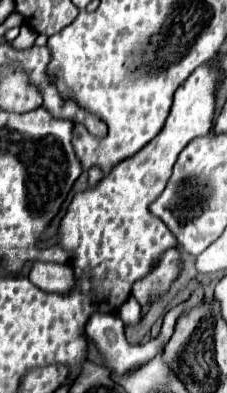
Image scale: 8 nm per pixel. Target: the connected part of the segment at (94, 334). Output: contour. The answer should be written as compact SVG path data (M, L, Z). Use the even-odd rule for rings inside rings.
M198 286L198 288L190 294L190 298L188 298L184 304L180 304L180 306L172 308L172 310L164 316L162 334L160 334L158 338L154 338L154 340L146 342L144 346L132 346L132 344L128 344L128 342L126 342L126 338L124 338L124 326L120 326L120 318L118 318L118 314L102 314L102 312L96 312L96 314L94 314L94 316L90 316L90 320L86 322L86 334L96 342L98 350L102 352L102 356L106 358L106 362L110 364L112 372L124 374L124 372L130 372L132 368L138 368L140 364L146 364L148 360L152 360L152 358L158 354L158 350L160 350L168 340L170 340L170 336L172 336L172 332L174 332L174 324L176 324L178 316L180 316L184 310L194 308L202 298L204 298L204 288L202 288L202 286Z

